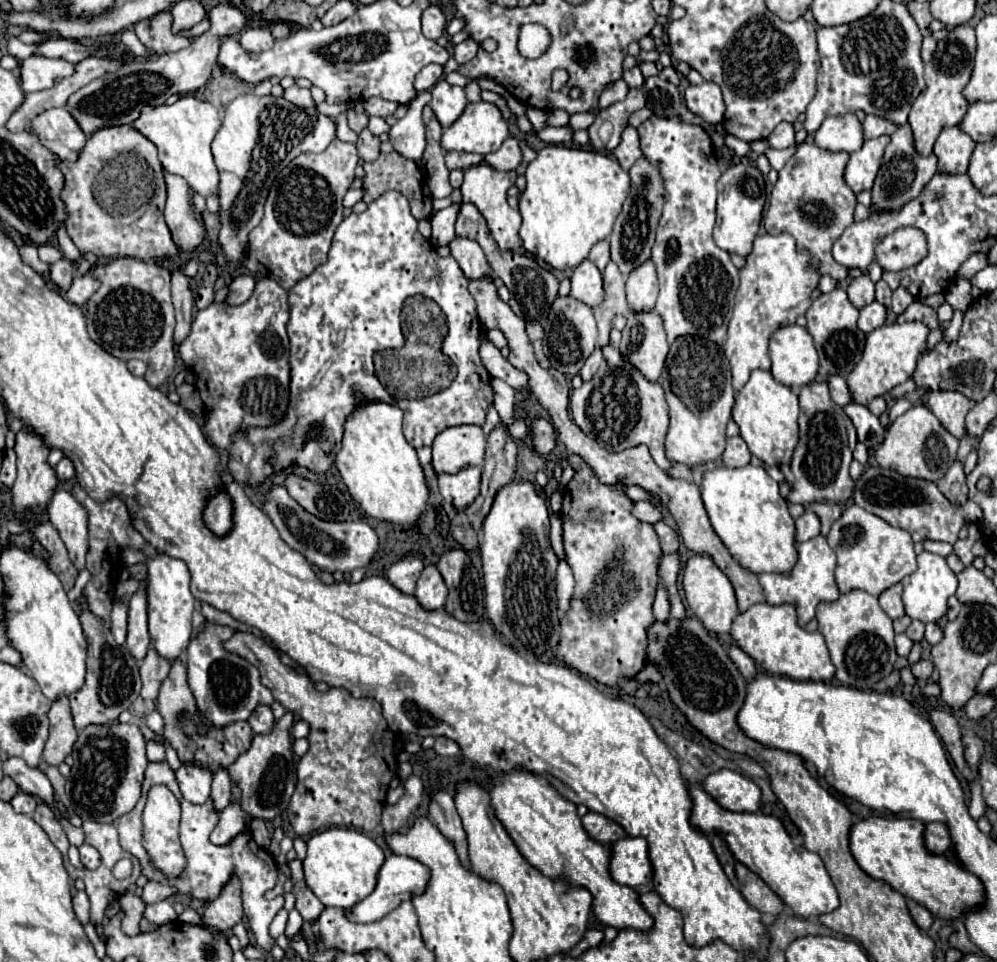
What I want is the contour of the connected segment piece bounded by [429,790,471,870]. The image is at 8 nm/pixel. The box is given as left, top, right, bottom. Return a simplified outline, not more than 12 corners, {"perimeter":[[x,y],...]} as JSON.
{"perimeter":[[433,790],[429,816],[453,842],[461,864],[469,870],[467,834],[455,802],[445,790]]}

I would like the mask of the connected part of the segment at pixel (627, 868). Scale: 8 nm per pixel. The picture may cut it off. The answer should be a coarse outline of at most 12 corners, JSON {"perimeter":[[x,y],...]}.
{"perimeter":[[645,838],[611,846],[611,876],[631,888],[653,880]]}

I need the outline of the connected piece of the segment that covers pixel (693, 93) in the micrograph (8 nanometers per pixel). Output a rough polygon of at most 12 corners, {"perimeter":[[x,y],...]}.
{"perimeter":[[715,82],[685,90],[685,104],[709,124],[723,122],[725,102]]}

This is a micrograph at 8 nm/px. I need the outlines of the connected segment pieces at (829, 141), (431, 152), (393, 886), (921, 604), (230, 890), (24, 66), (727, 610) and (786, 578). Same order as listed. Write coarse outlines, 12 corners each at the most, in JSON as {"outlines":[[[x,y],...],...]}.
{"outlines":[[[855,114],[827,118],[815,144],[831,152],[863,146],[863,126]],[[429,106],[423,110],[427,150],[425,180],[433,198],[451,194],[439,144],[443,128]],[[389,856],[375,890],[349,910],[353,922],[375,922],[423,894],[429,868]],[[921,552],[901,580],[905,614],[939,622],[957,578],[945,558]],[[239,878],[205,908],[203,924],[227,932],[243,920]],[[59,58],[21,62],[21,86],[39,92],[71,76],[75,66]],[[711,556],[687,560],[683,590],[709,632],[727,634],[735,590]],[[825,536],[797,546],[791,572],[761,574],[767,604],[785,600],[799,624],[839,598]]]}

